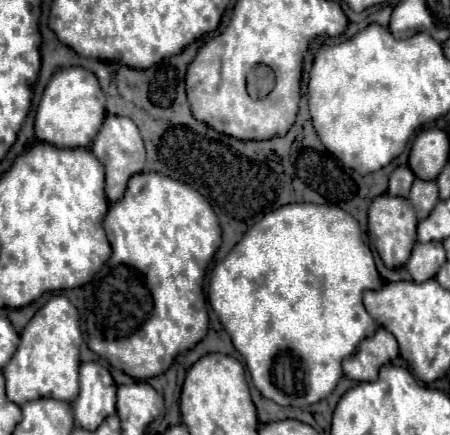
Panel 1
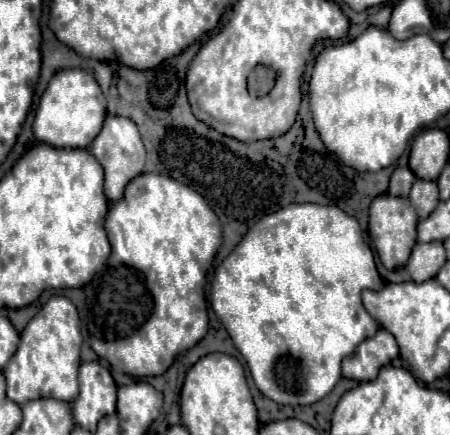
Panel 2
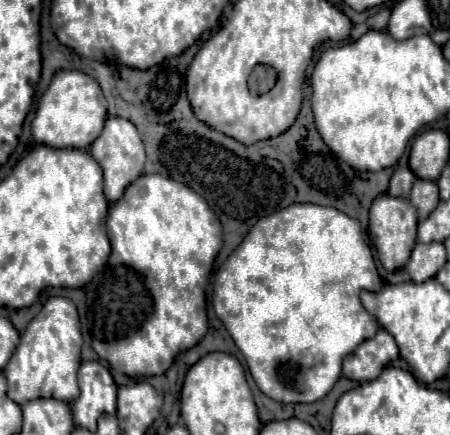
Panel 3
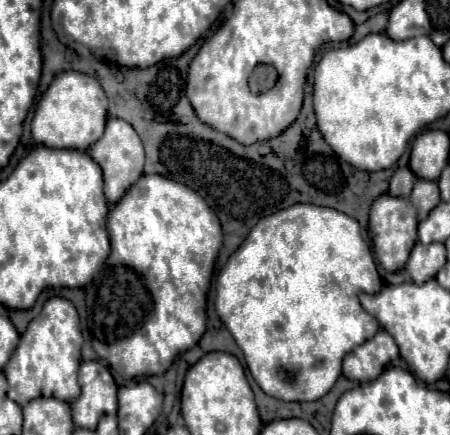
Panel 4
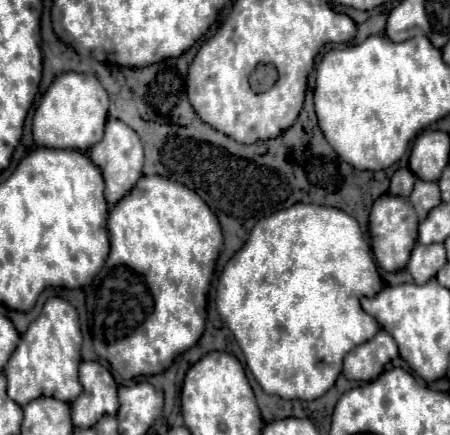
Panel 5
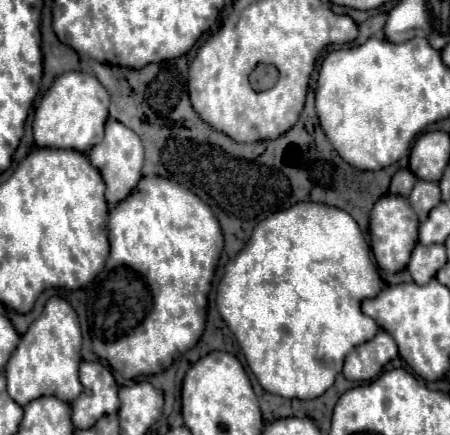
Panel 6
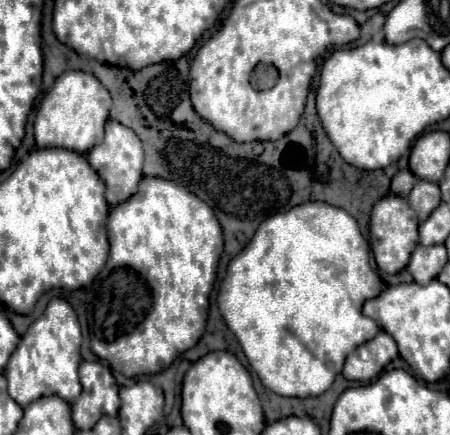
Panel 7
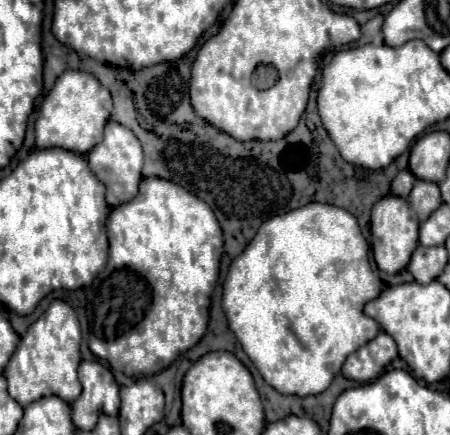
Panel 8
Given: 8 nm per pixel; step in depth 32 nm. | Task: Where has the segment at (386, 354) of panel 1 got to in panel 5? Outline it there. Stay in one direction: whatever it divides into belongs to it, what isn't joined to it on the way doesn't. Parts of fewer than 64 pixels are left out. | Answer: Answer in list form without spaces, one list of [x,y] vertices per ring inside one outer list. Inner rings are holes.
[[[380,330],[372,340],[360,344],[360,348],[354,348],[344,358],[344,376],[348,380],[368,382],[380,376],[384,366],[398,358],[398,348],[392,336],[384,330]]]

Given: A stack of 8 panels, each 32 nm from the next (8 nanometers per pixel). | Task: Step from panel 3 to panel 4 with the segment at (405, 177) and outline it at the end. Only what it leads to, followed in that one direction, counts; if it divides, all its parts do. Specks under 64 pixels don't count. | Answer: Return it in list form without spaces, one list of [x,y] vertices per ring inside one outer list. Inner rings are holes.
[[[398,168],[398,170],[392,174],[388,194],[390,194],[390,196],[402,196],[402,198],[408,198],[410,192],[412,192],[414,180],[416,180],[416,176],[412,174],[410,168]]]

